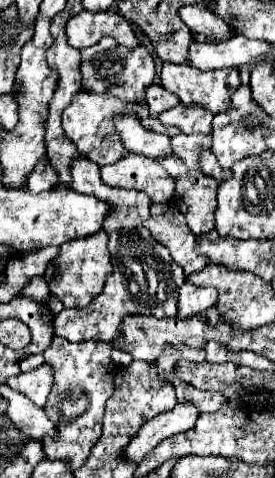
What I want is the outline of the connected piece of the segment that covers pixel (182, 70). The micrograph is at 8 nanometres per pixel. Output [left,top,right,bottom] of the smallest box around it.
[161,63,241,113]

